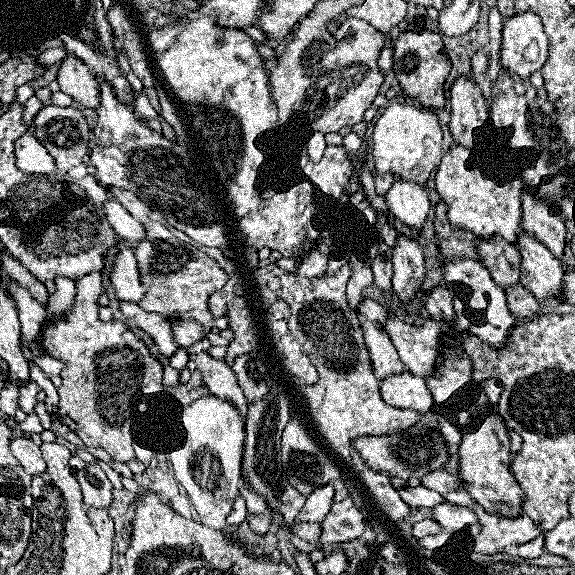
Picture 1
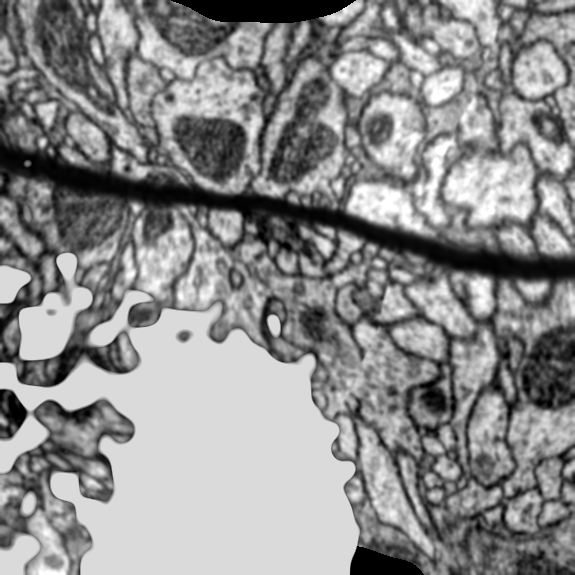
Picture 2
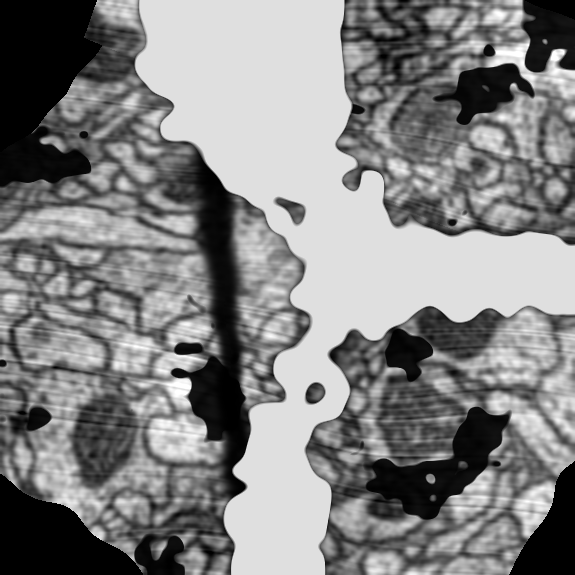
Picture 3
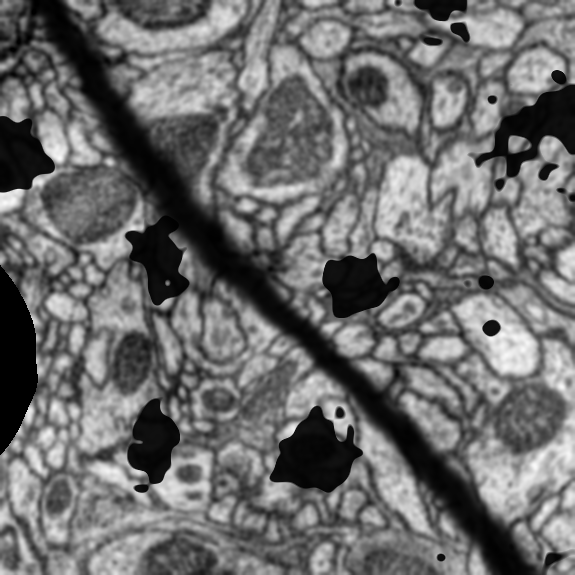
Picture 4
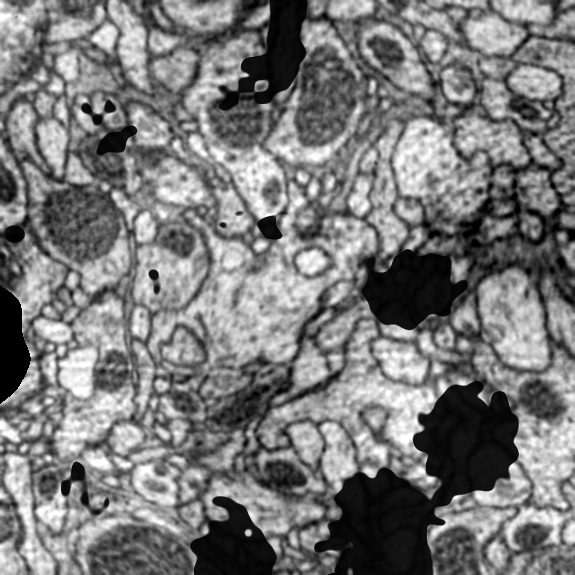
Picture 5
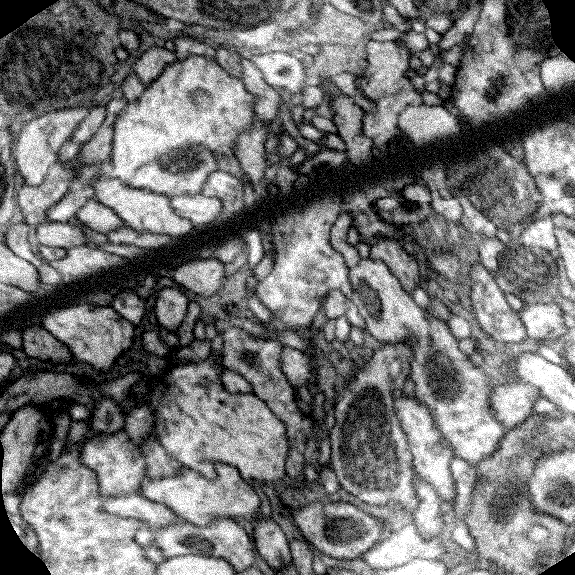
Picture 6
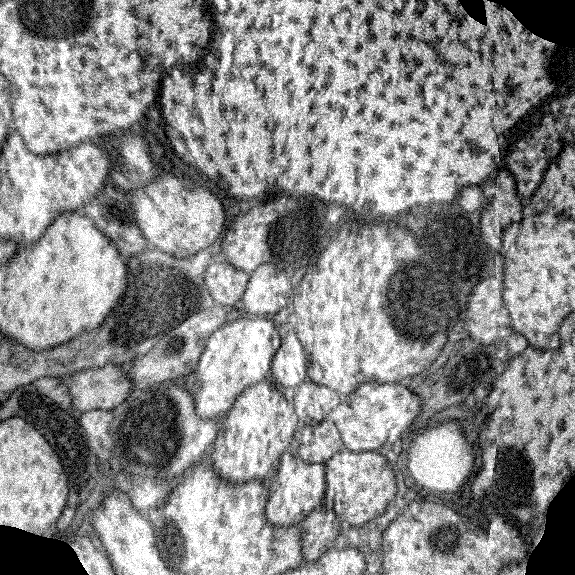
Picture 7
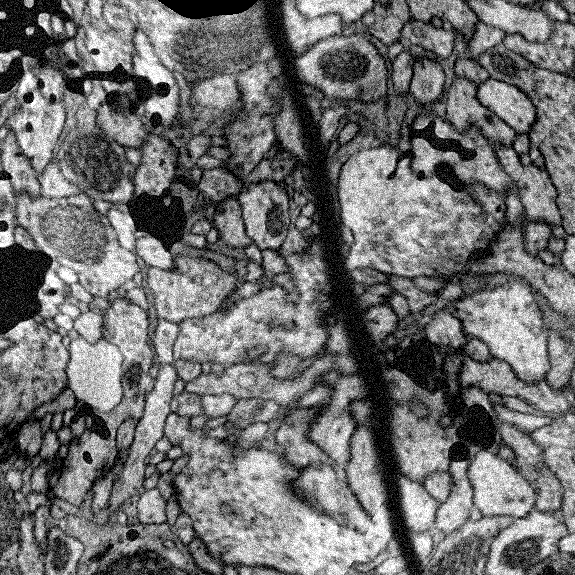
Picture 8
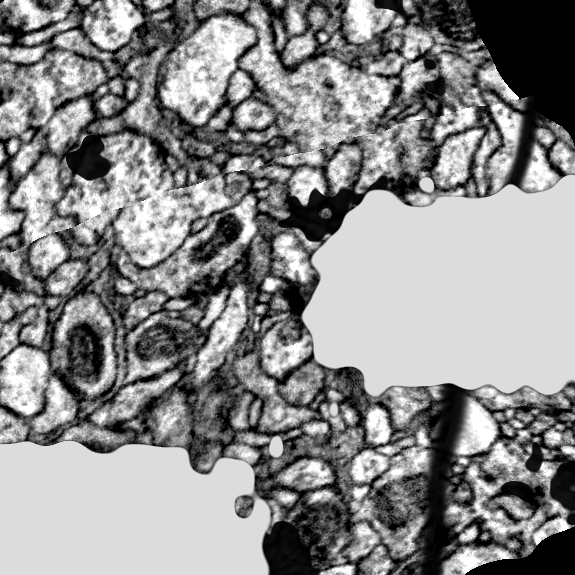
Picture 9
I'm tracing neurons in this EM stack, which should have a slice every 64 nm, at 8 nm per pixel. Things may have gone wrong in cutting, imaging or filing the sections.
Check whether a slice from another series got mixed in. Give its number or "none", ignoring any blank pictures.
7

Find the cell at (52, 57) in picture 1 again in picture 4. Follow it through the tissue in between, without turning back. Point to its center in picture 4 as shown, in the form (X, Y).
(36, 61)

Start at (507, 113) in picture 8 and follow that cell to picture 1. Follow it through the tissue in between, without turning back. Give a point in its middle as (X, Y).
(525, 48)

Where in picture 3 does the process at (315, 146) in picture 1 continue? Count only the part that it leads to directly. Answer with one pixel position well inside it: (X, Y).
(354, 403)

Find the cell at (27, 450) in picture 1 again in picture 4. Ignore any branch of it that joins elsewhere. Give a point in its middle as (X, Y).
(26, 494)

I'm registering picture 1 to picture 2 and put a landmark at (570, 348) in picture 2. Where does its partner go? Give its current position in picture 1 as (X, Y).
(549, 388)

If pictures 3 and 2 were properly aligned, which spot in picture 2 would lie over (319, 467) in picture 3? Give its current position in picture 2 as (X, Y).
(361, 207)

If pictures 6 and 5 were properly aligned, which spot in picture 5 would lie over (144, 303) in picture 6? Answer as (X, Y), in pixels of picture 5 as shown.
(449, 325)

